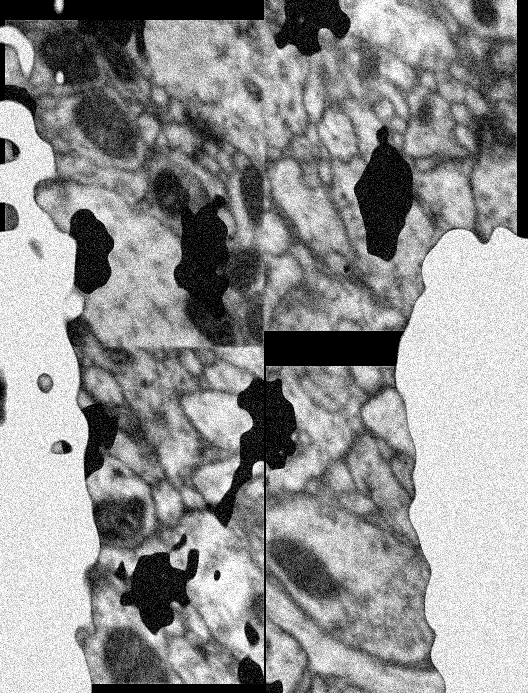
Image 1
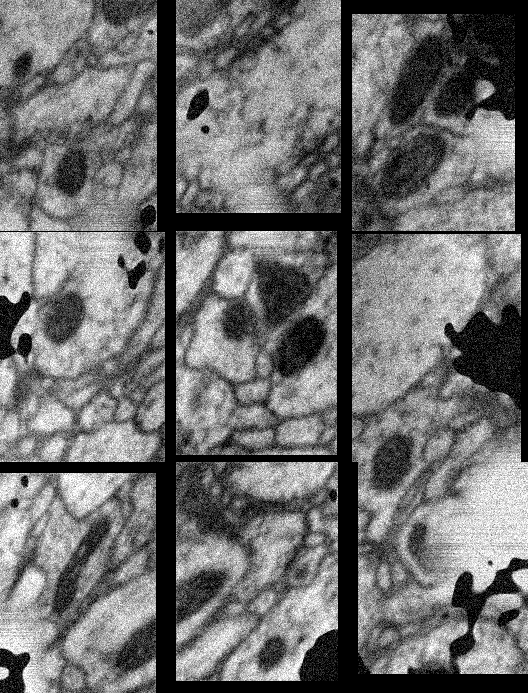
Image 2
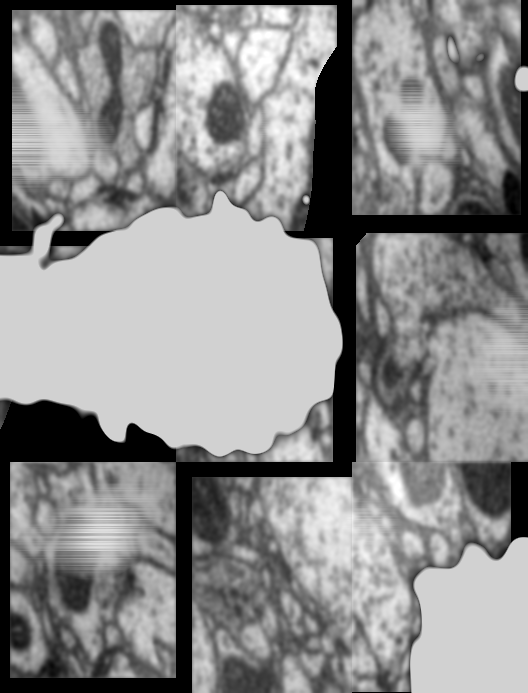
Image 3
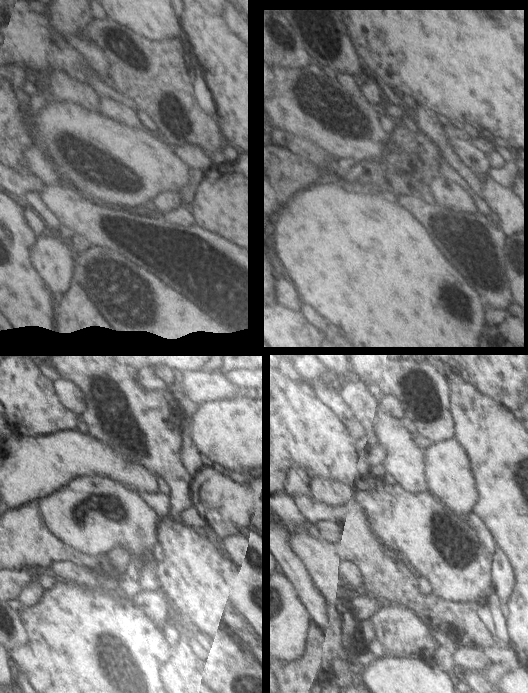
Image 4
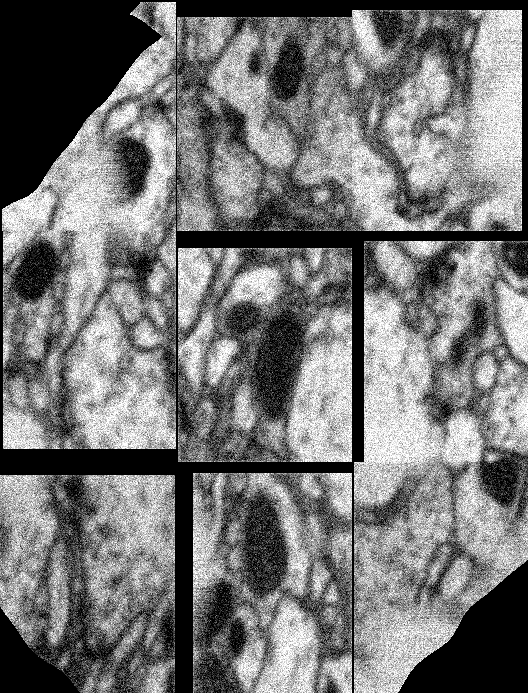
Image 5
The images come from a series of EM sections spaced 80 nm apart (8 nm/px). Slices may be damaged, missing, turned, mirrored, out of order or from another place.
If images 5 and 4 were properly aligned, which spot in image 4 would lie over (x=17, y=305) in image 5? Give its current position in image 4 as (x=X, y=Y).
(x=412, y=362)

